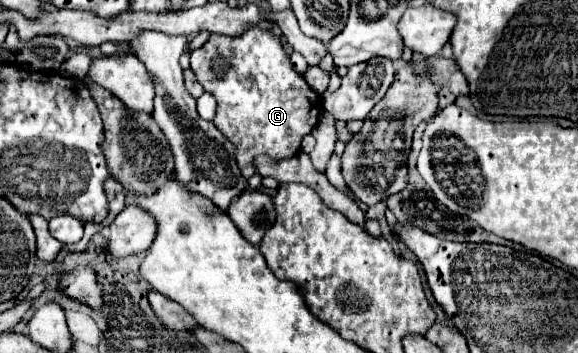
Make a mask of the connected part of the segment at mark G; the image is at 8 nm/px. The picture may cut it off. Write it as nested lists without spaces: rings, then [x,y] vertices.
[[[263,27],[249,29],[249,33],[241,33],[241,37],[211,35],[203,47],[191,51],[191,69],[203,89],[211,93],[217,101],[217,115],[213,117],[213,123],[235,145],[237,165],[245,179],[255,175],[253,159],[257,155],[265,153],[273,159],[295,157],[299,153],[301,139],[311,133],[323,111],[321,95],[315,93],[307,85],[307,81],[291,67],[289,55],[285,55],[281,41]]]

